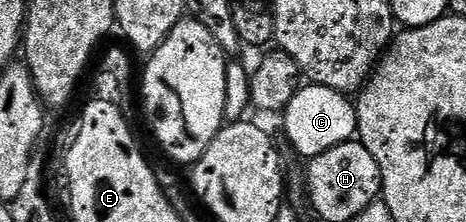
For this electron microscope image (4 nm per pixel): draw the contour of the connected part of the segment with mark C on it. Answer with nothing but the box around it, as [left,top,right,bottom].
[284,84,358,160]

